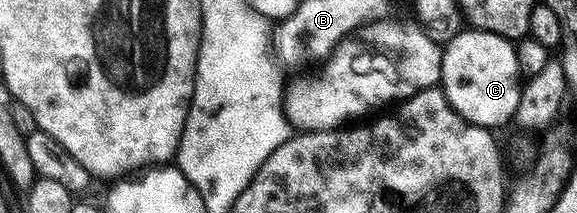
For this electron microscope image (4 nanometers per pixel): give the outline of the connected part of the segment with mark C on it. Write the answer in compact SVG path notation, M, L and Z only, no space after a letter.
M465 28L454 40L446 43L443 52L440 86L450 104L467 122L497 128L515 119L522 75L516 47L509 39L489 30Z

